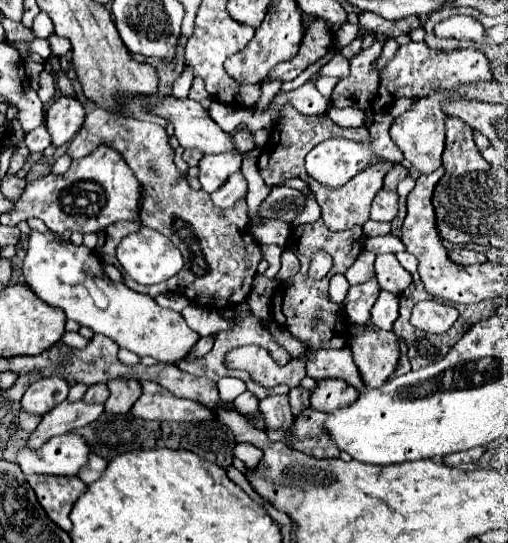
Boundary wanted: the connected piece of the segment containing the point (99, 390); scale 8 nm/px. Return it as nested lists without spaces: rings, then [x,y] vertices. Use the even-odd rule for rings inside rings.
[[[94,384],[94,386],[88,386],[88,392],[84,394],[84,402],[86,404],[104,404],[108,394],[110,394],[110,390],[106,388],[106,384]]]

